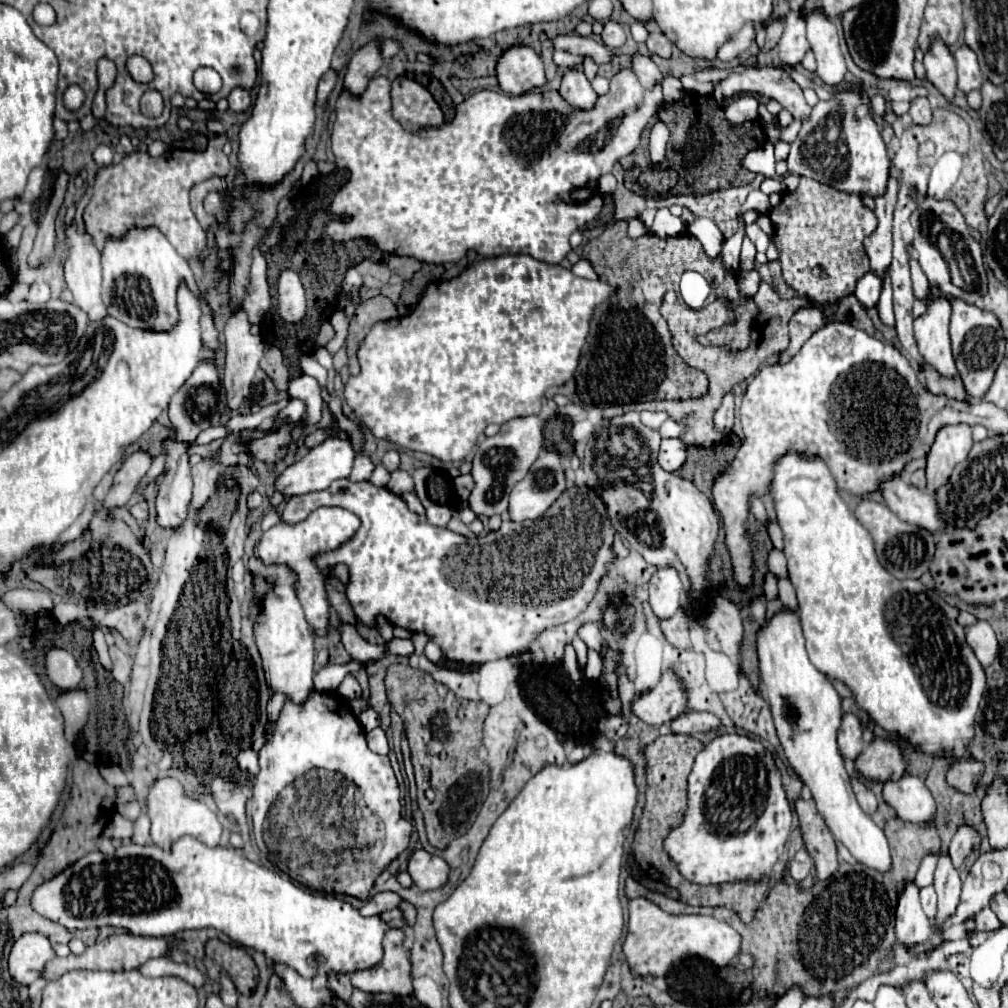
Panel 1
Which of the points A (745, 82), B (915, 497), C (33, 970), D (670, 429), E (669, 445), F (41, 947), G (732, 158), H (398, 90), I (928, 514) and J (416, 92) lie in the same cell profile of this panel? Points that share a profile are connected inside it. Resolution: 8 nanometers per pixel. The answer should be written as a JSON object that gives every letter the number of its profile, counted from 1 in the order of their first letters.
{"A":1,"B":2,"C":3,"D":4,"E":5,"F":3,"G":6,"H":7,"I":2,"J":7}

